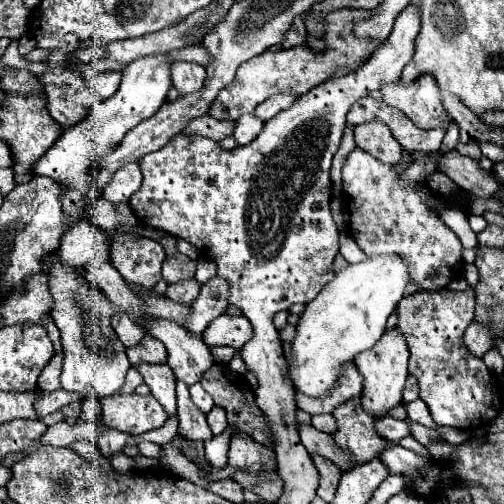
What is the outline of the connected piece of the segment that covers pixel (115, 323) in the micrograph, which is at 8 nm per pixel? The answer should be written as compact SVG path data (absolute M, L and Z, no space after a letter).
M118 314L112 320L112 328L116 330L116 336L120 338L120 342L128 348L128 346L136 346L142 338L144 338L144 330L140 330L140 326L136 326L136 322L132 322L128 318L128 314Z

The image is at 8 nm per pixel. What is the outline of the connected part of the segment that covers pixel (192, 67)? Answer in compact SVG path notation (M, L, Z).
M174 62L172 64L172 84L180 94L190 94L202 88L206 70L194 62Z

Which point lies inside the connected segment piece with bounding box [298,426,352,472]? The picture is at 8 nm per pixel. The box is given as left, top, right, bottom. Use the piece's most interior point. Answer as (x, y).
(315, 442)

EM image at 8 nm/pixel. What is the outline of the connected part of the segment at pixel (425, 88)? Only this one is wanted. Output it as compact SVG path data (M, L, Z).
M430 74L420 76L408 86L402 86L400 82L386 84L382 94L388 106L402 110L418 128L448 130L448 112L444 112L440 102L440 88Z

